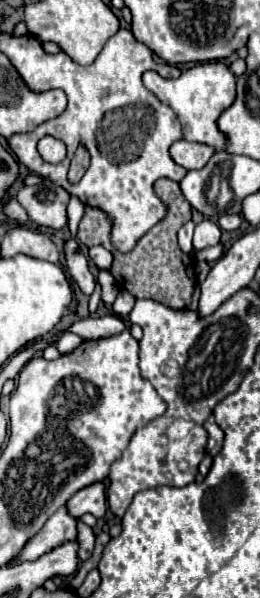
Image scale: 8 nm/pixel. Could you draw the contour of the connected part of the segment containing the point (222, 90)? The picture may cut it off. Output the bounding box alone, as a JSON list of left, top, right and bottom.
[142,62,236,150]

